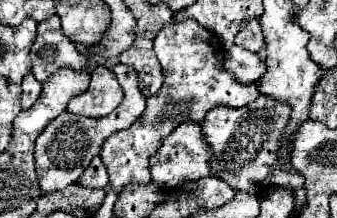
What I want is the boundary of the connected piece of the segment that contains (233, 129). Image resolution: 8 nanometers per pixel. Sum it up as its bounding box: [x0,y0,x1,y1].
[201,93,303,193]

